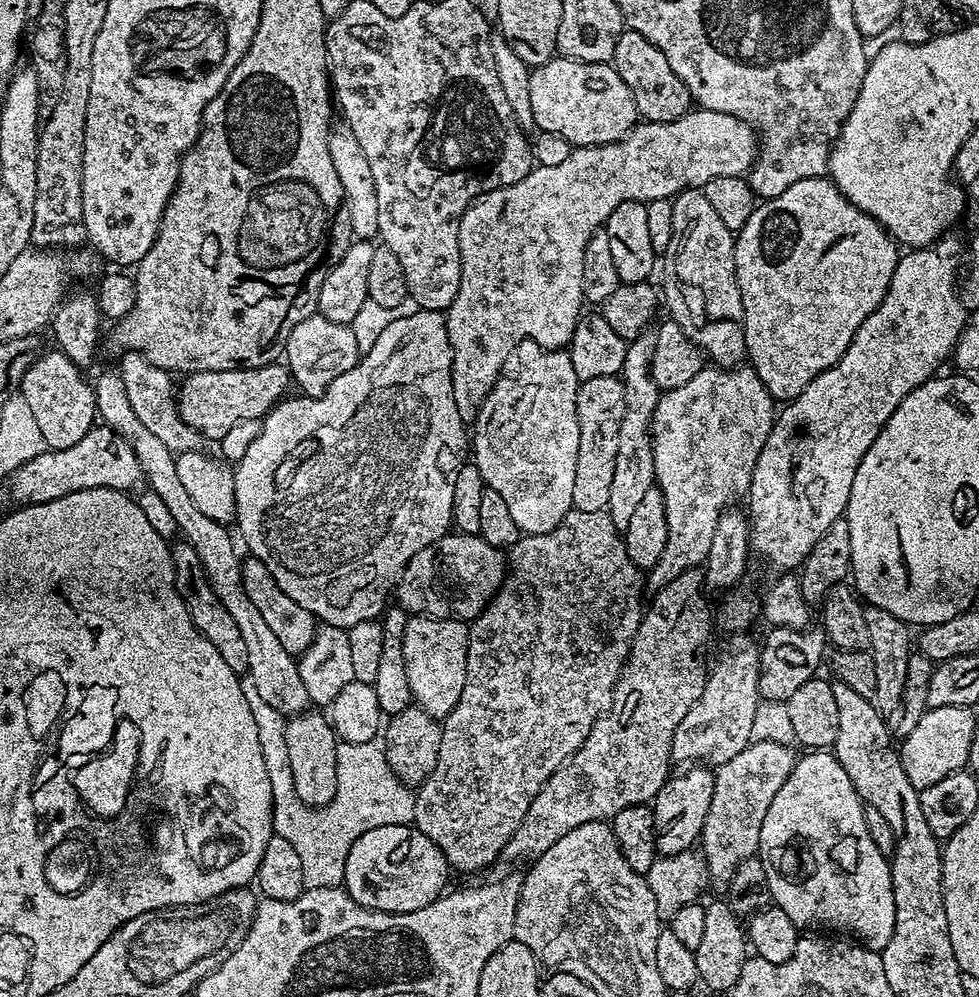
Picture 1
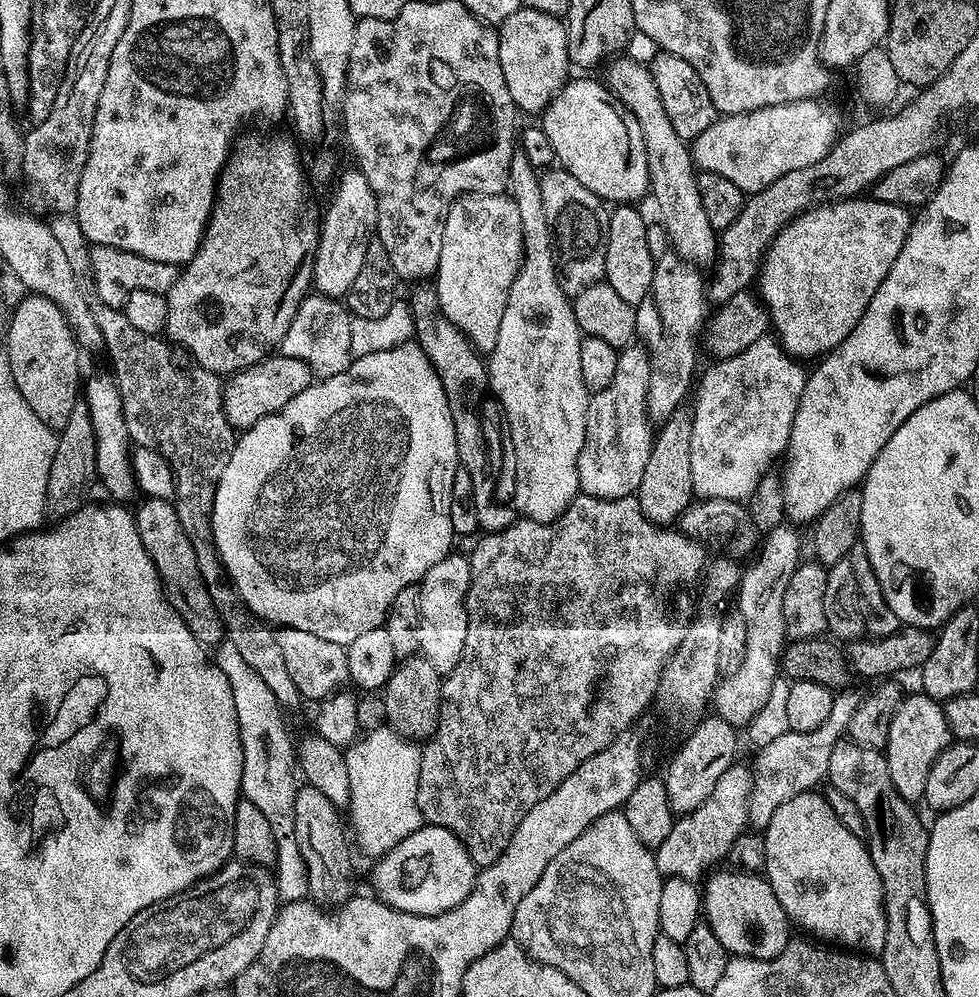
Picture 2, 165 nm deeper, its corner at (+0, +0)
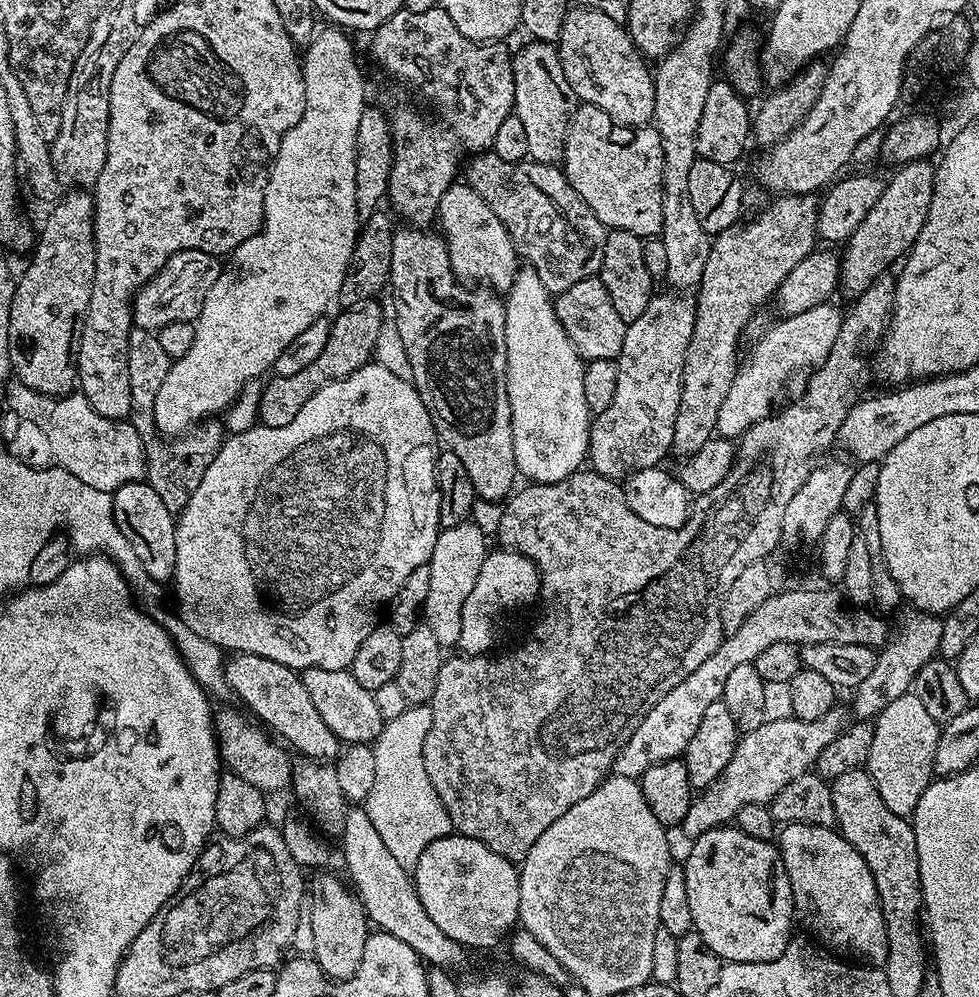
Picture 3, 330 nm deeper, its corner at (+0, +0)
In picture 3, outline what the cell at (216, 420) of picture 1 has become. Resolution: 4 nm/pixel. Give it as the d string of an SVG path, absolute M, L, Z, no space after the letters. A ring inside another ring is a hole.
M373 298L363 300L361 304L355 306L345 307L344 313L337 320L331 321L332 329L330 338L326 342L326 350L318 354L314 363L289 376L271 377L272 381L265 386L264 392L259 393L258 420L263 427L277 428L294 422L294 418L298 418L298 410L302 410L302 406L306 406L306 402L310 402L310 398L318 394L318 390L322 390L322 386L330 386L330 382L338 382L354 374L373 359L372 351L378 342L378 334L386 323L386 316L380 309L380 302L379 299Z

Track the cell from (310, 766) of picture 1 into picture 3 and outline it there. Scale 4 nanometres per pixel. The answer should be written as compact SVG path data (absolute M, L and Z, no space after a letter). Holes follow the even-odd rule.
M324 870L313 875L310 880L310 899L307 901L306 910L310 914L310 927L314 933L311 955L314 957L316 965L332 980L349 980L360 968L362 960L362 950L366 946L370 935L370 921L368 915L364 913L364 907L359 896L347 883L345 885L339 880L339 875L331 871Z

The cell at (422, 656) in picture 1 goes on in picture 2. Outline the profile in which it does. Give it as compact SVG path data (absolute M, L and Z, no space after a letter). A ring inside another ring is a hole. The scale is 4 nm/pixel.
M449 554L446 558L442 558L442 562L434 562L434 566L430 566L430 570L426 570L423 580L419 583L419 655L424 656L426 662L430 662L430 666L434 666L434 670L438 670L442 674L452 672L454 666L458 666L458 662L462 658L462 646L466 646L466 626L468 625L468 615L466 614L464 600L468 596L468 591L470 590L470 562L468 561L467 555L456 555L457 554Z

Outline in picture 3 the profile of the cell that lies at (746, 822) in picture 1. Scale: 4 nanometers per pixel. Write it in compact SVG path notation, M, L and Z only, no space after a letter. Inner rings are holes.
M904 606L895 613L894 619L894 631L888 643L879 649L874 670L870 670L866 682L854 689L855 715L861 720L872 720L883 708L890 706L890 702L895 702L902 698L902 694L910 692L918 670L922 670L922 666L926 666L926 662L930 662L940 650L942 619L939 615Z

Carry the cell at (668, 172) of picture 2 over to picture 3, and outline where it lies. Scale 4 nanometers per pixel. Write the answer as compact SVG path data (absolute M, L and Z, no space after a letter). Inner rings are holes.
M569 7L558 41L562 71L577 101L596 104L616 124L644 126L654 114L654 72L621 21L593 8Z

